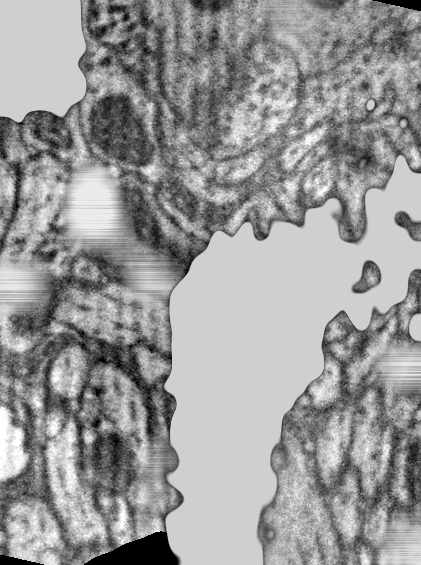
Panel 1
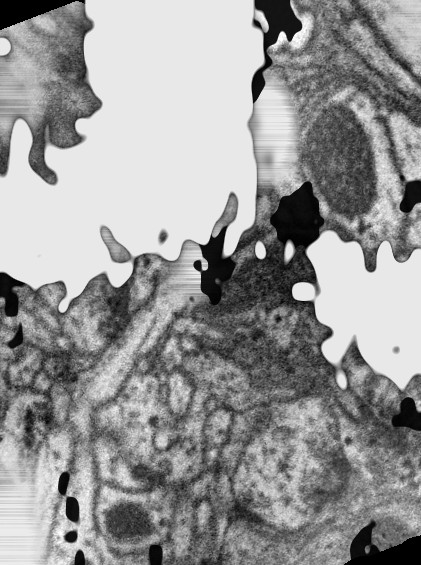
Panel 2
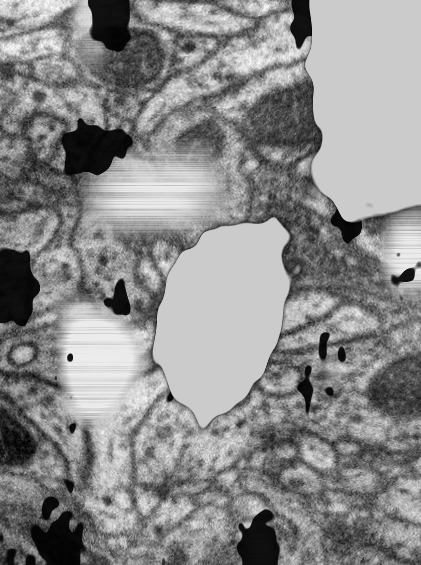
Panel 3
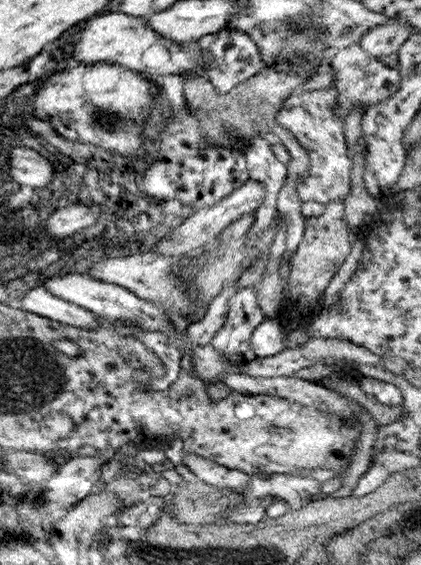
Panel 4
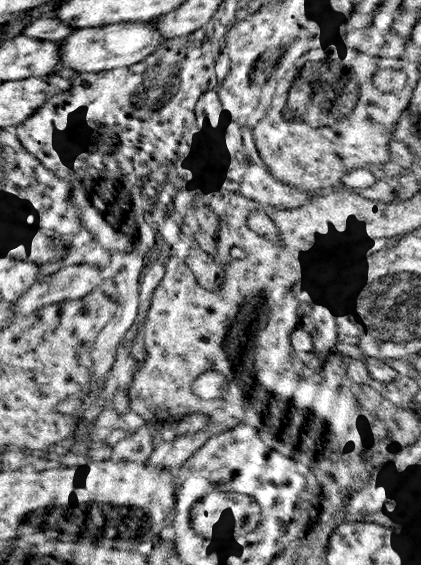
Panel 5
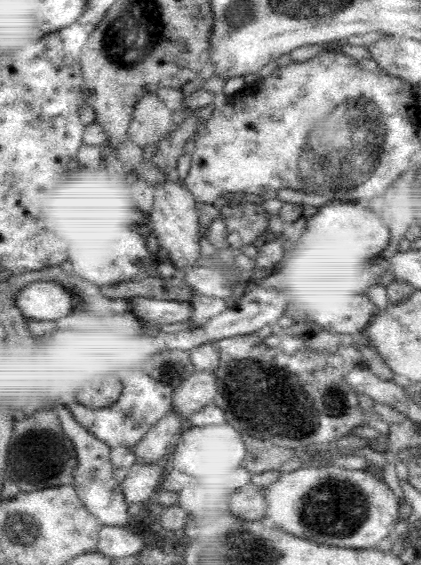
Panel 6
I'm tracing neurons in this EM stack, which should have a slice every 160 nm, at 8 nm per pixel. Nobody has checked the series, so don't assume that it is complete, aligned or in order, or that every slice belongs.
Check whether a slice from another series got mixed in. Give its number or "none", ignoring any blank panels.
6

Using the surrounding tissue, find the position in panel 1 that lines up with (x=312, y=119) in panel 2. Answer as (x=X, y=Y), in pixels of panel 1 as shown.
(x=35, y=362)

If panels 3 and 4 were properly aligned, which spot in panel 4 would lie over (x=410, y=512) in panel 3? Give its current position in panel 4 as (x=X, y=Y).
(x=13, y=498)

